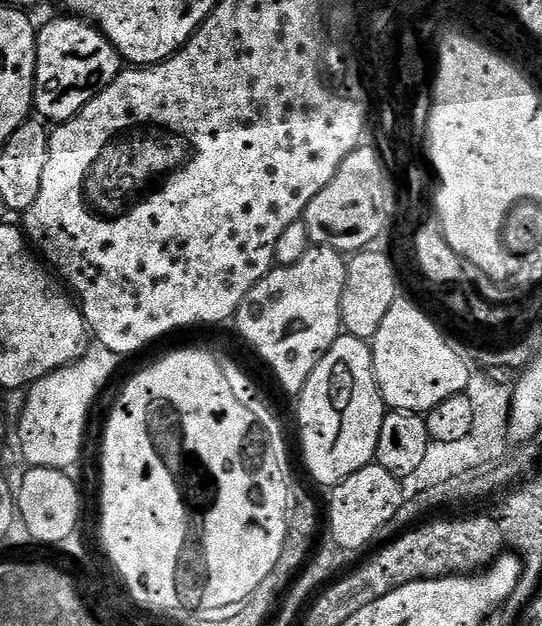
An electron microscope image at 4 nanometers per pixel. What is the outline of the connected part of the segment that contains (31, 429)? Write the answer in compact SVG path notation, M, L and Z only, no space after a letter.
M85 354L27 389L24 412L18 421L25 465L68 470L71 464L79 462L80 451L84 448L84 431L88 428L88 411L96 400L103 376L95 358Z

